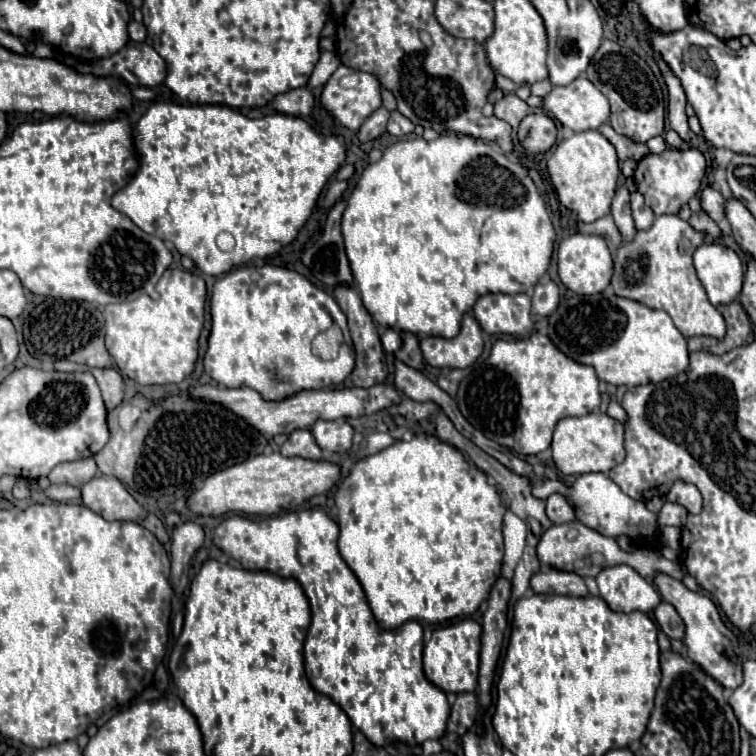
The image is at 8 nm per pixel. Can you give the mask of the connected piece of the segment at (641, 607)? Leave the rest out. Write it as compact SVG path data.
M628 565L602 569L596 577L596 583L602 599L612 611L650 613L662 601L652 583L648 583Z

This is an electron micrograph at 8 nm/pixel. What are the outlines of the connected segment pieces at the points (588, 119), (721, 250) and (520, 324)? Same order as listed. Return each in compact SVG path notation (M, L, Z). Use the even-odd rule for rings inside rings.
M584 75L568 87L554 87L542 99L542 109L572 131L598 129L610 121L608 99Z
M700 245L694 251L694 269L712 305L730 303L742 291L744 265L740 257L724 245Z
M488 293L474 305L474 317L490 335L518 335L528 337L534 327L530 295Z

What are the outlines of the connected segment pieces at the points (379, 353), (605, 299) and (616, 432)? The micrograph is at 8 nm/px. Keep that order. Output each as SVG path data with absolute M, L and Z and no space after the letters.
M338 285L334 289L334 299L338 301L340 309L344 311L344 315L348 317L348 327L350 327L350 335L352 335L352 343L354 343L354 351L356 351L356 367L354 371L348 375L348 379L344 381L346 387L372 387L378 385L386 379L386 369L384 369L384 349L380 343L380 335L376 331L376 325L372 321L372 317L368 315L368 311L364 309L358 293L352 287L344 287Z
M612 289L596 295L568 295L548 317L550 341L570 359L596 369L600 381L628 389L676 377L688 367L686 339L666 311L648 309L638 301L616 297Z
M588 413L584 417L566 417L554 429L552 459L564 475L608 473L624 461L624 429L622 423L606 413Z

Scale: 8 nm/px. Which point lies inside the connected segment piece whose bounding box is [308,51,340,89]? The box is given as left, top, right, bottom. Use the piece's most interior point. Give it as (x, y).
(328, 63)

